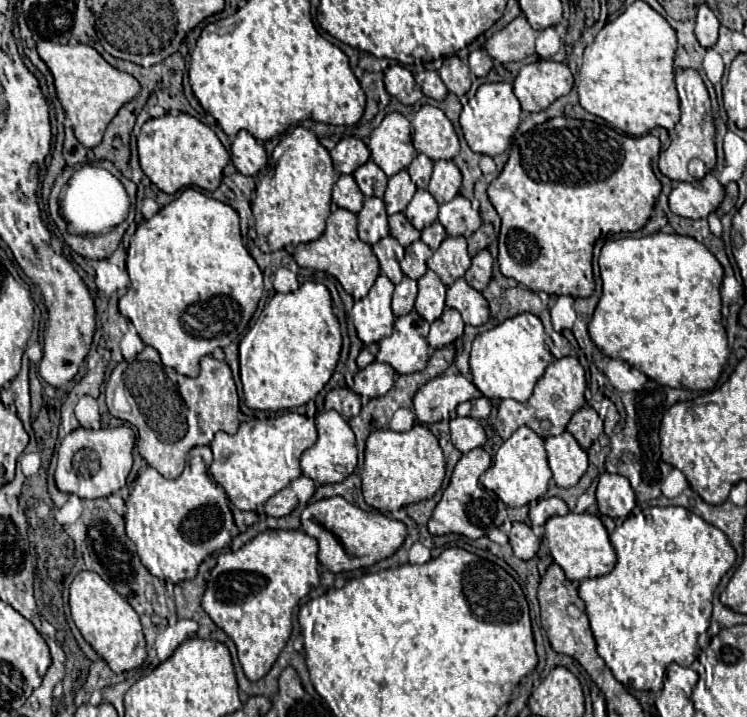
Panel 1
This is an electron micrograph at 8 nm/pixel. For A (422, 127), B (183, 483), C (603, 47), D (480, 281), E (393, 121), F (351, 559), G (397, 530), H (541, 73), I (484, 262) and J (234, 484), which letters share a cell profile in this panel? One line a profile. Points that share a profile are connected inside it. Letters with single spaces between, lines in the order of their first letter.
A
B
C
D I
E
F G
H
J

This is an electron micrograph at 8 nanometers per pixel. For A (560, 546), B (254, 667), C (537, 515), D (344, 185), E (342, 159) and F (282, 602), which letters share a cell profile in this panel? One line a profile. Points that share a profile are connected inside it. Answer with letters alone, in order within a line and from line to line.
A
B F
C
D
E

